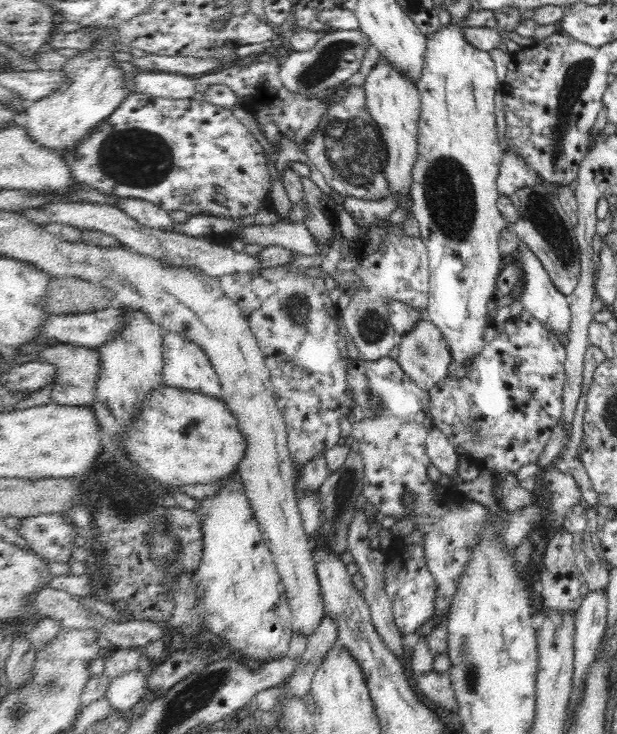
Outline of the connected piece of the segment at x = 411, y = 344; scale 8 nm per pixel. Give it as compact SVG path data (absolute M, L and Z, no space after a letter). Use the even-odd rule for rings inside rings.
M424 318L416 324L414 330L410 330L406 336L398 338L400 355L397 360L404 373L423 390L430 391L438 382L446 379L449 366L452 364L450 351L446 343L442 341L440 331L432 322Z

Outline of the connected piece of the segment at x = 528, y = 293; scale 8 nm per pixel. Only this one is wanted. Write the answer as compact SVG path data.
M523 242L517 250L520 252L522 272L526 276L524 291L520 297L523 308L531 312L546 330L553 332L556 337L564 337L571 326L568 296L556 288L539 258Z

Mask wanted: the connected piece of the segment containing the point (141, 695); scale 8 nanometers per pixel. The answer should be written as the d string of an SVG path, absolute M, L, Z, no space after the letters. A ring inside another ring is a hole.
M136 667L112 678L105 694L110 706L128 712L136 708L136 704L147 697L146 676L147 671Z

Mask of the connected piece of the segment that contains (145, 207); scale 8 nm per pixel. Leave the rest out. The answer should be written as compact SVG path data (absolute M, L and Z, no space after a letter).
M122 198L118 208L136 219L142 226L172 233L176 231L177 222L170 217L168 211L151 202L138 198Z

